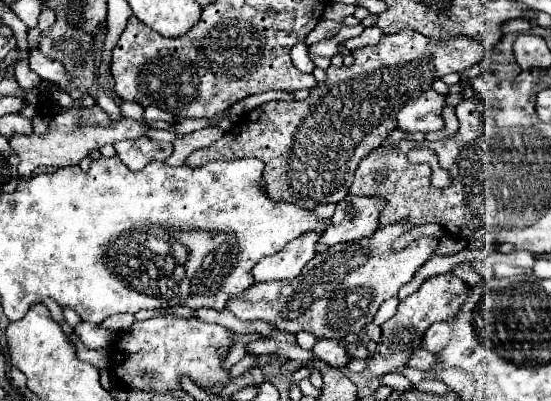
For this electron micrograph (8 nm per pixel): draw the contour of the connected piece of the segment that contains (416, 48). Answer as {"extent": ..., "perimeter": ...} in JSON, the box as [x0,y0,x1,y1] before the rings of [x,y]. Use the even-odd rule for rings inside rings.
{"extent":[184,30,484,210],"perimeter":[[[414,30],[384,34],[378,44],[352,50],[352,66],[326,68],[326,80],[316,82],[306,100],[274,100],[256,106],[214,144],[192,152],[184,164],[198,168],[210,160],[252,156],[264,162],[264,178],[274,202],[290,202],[306,210],[340,202],[348,194],[358,162],[398,126],[398,110],[428,90],[436,78],[480,62],[484,50],[480,42],[466,36],[434,40]]]}

